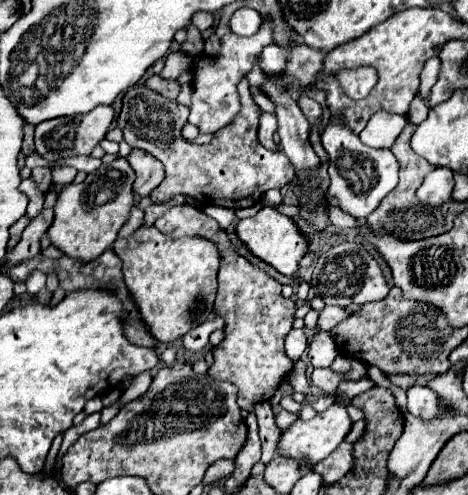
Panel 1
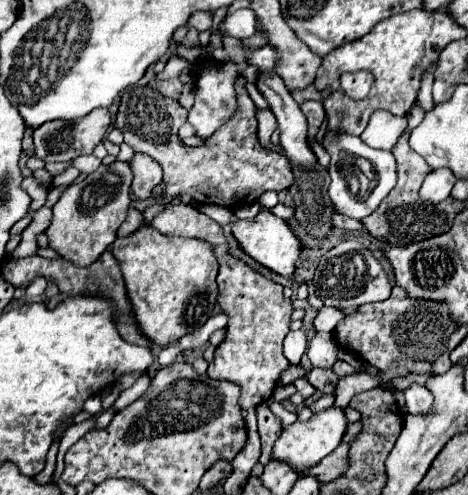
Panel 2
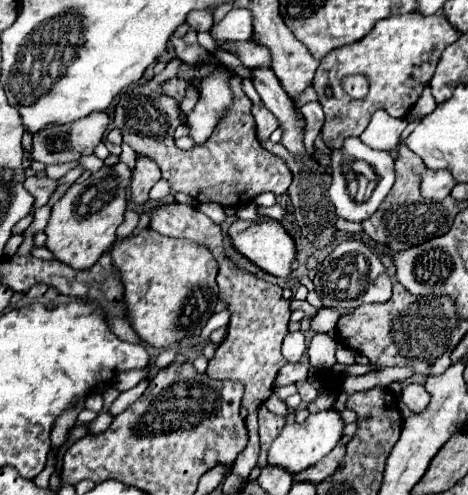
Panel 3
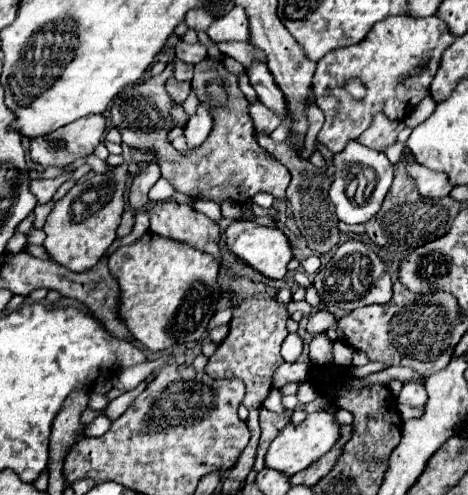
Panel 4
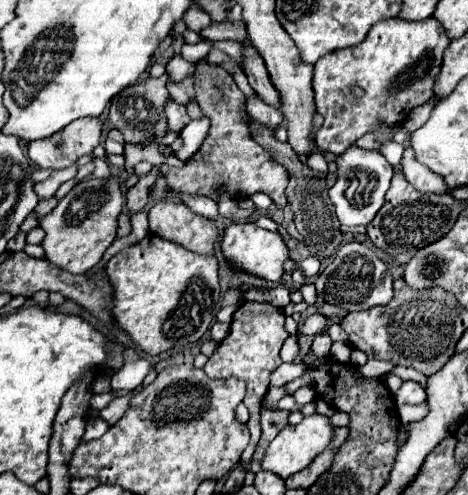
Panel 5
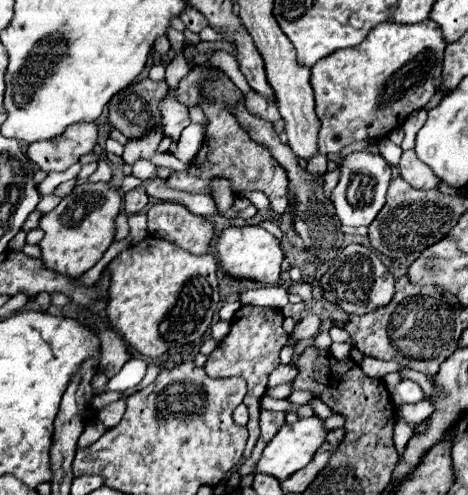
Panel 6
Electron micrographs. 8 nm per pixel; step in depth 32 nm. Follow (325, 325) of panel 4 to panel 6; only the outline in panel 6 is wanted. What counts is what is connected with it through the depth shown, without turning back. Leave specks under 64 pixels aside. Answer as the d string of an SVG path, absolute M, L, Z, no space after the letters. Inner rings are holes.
M306 314L294 328L294 332L290 334L290 342L298 342L300 338L312 338L320 332L320 326L322 326L322 320L314 314Z

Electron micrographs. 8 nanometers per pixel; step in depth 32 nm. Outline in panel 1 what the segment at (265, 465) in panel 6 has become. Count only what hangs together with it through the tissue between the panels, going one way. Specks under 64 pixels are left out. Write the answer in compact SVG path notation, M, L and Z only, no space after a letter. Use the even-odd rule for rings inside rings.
M334 402L328 410L316 414L312 420L296 420L284 434L282 434L282 440L278 444L278 450L282 456L290 456L290 458L296 458L298 462L302 462L302 458L308 458L308 462L316 464L320 460L324 460L326 456L330 456L338 444L344 440L344 436L348 436L352 428L352 420L346 412L346 406L340 404L340 402Z

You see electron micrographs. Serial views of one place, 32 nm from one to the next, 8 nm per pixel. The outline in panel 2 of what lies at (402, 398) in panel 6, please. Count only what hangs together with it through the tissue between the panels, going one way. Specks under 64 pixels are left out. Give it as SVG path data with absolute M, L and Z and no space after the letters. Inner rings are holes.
M412 384L404 392L404 396L406 396L406 410L410 414L428 414L428 412L432 412L434 396L432 396L432 392L428 392L426 386Z

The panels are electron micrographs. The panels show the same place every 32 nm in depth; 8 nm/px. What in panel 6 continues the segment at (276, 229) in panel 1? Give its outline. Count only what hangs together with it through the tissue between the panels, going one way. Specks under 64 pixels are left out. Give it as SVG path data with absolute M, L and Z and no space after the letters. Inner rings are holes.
M230 226L230 228L226 228L216 242L216 252L222 262L222 268L230 276L252 278L252 280L260 280L260 282L268 282L268 284L278 282L280 272L282 272L282 260L286 258L280 240L260 226Z

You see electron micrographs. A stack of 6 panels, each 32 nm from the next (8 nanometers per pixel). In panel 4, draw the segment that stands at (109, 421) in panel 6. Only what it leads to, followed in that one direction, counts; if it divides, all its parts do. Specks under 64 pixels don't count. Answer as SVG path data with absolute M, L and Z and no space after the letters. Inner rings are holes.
M140 382L134 390L128 390L128 392L120 394L116 400L112 400L112 402L108 404L108 408L104 410L104 414L106 414L110 420L116 420L116 418L144 392L144 388L146 388L146 382Z

